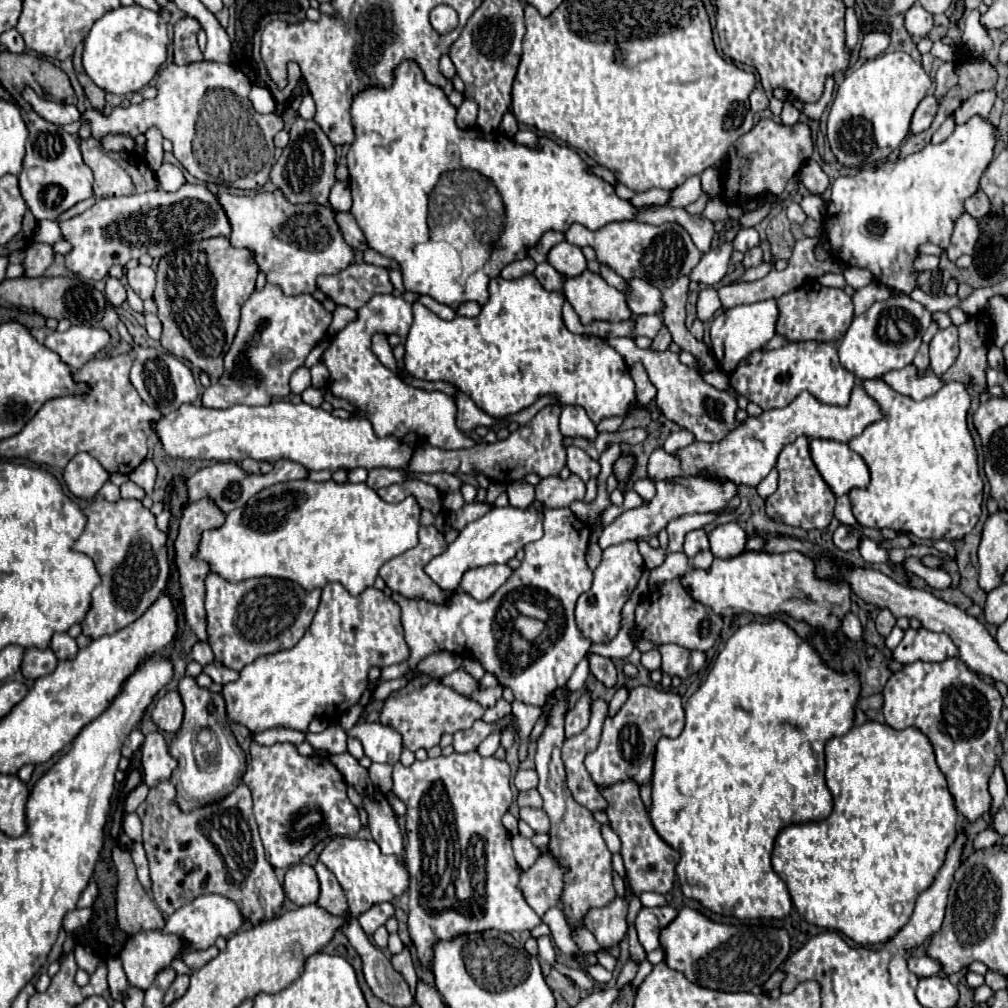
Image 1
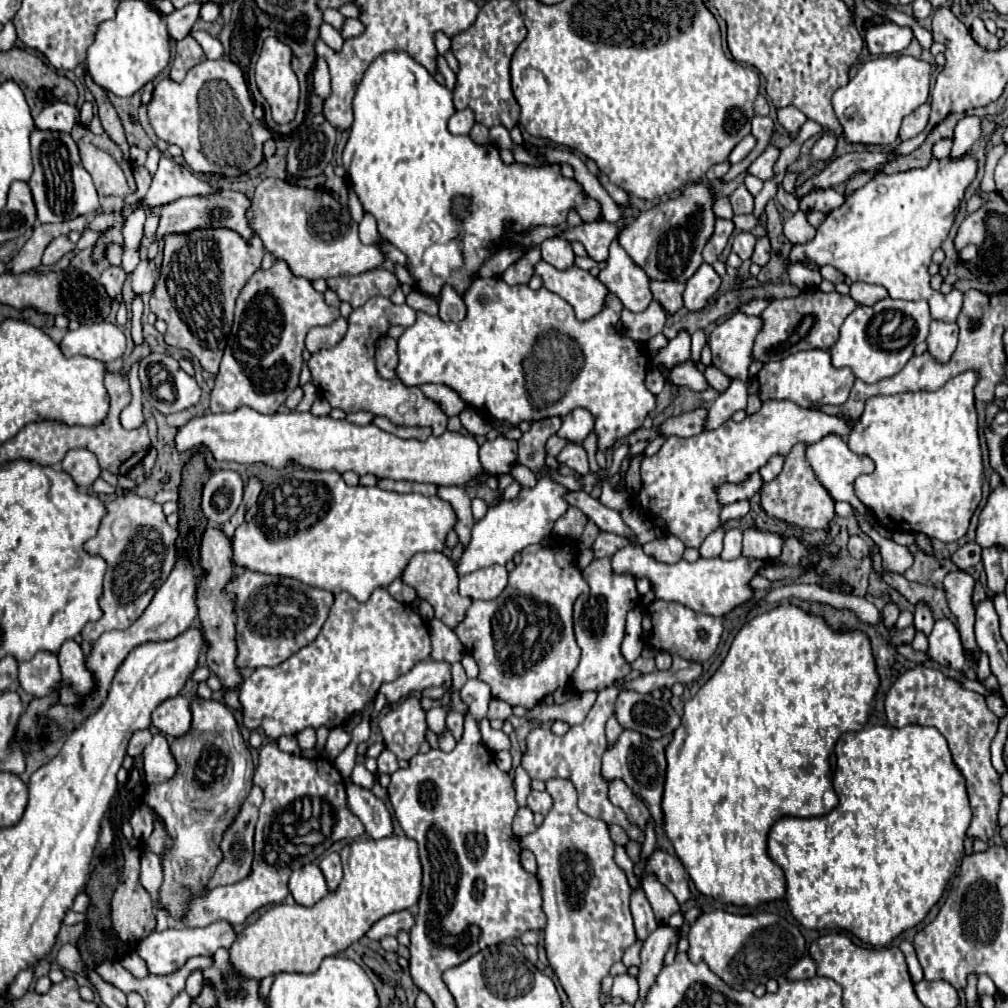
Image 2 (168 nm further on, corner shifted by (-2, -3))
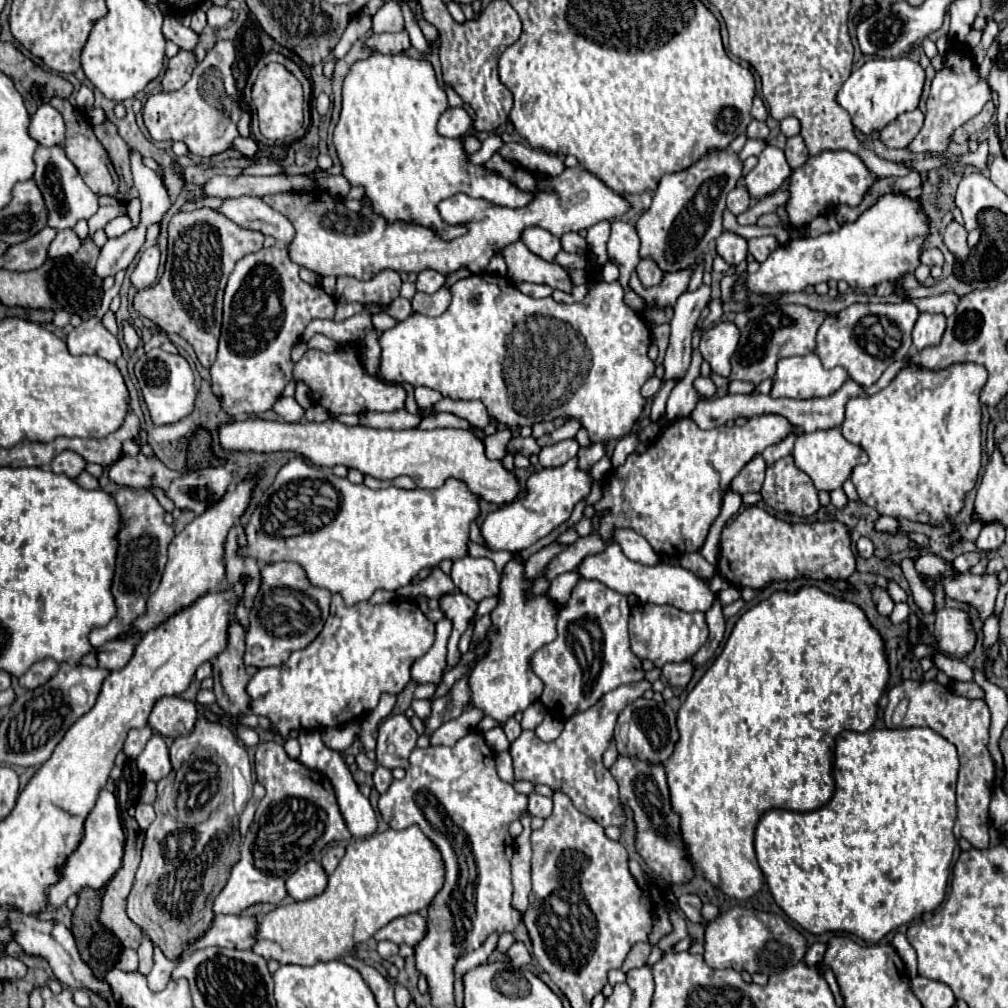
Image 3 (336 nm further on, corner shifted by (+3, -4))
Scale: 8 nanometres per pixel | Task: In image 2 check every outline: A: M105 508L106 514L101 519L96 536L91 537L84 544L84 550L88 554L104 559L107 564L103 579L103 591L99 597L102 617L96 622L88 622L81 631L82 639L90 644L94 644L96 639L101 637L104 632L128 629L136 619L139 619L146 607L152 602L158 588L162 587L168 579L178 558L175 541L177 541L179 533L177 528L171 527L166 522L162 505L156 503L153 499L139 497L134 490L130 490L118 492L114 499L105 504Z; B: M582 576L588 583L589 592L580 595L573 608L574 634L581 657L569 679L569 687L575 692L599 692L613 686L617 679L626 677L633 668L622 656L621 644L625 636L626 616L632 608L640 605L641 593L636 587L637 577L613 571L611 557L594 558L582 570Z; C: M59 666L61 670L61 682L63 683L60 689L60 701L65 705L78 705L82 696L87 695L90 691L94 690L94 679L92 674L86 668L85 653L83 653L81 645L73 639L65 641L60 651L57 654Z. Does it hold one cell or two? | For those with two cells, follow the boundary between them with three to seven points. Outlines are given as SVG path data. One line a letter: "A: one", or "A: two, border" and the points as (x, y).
A: one
B: one
C: one

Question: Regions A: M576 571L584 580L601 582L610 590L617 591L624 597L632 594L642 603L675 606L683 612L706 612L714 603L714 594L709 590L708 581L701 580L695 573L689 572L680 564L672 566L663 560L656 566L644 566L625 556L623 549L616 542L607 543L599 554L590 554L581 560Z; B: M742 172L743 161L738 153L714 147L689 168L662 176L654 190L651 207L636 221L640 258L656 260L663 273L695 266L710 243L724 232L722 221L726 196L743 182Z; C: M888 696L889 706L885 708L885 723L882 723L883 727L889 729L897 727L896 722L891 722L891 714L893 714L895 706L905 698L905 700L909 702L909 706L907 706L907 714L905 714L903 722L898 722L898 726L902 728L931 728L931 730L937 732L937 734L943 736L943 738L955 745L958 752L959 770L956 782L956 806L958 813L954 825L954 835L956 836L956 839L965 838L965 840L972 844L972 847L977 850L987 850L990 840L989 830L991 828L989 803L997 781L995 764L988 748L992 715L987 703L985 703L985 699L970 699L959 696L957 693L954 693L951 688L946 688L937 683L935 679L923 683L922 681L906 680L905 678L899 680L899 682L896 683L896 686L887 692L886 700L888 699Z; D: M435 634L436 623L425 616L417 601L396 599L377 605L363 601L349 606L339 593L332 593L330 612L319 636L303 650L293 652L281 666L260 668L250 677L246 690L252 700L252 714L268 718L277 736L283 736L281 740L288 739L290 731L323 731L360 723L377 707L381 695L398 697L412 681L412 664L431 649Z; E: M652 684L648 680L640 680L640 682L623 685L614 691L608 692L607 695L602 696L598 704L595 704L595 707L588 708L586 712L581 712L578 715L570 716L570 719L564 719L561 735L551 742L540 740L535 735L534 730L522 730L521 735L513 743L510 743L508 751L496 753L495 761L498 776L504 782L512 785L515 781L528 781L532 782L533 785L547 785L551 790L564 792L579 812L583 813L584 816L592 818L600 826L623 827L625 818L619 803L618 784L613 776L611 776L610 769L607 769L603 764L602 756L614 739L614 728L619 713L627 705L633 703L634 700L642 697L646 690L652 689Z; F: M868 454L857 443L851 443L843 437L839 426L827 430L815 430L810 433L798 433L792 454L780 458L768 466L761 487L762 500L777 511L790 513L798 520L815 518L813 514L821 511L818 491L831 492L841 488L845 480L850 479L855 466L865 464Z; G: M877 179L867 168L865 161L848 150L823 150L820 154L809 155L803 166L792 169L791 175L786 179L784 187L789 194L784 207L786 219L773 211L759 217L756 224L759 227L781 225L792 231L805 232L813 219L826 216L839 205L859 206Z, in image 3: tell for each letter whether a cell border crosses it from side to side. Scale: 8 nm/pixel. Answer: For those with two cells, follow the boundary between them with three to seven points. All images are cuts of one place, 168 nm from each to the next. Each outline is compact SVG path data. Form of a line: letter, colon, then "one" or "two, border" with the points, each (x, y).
A: one
B: one
C: one
D: one
E: two, border (508, 750), (512, 765), (515, 780)
F: two, border (792, 454), (793, 462), (818, 490)
G: one

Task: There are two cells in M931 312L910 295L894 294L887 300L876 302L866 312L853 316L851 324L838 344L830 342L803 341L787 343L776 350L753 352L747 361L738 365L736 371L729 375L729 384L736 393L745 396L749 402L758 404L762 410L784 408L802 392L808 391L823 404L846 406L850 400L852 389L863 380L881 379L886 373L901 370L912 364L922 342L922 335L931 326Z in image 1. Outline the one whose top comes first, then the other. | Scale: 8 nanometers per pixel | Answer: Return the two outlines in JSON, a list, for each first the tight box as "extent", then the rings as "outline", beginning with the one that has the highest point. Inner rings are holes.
[{"extent":[837,294,931,381],"outline":[[[894,294],[876,302],[866,312],[853,316],[851,324],[837,344],[839,363],[854,374],[856,381],[881,379],[886,373],[912,364],[922,342],[922,335],[931,326],[931,312],[910,295]]]},{"extent":[729,341,857,410],"outline":[[[803,341],[798,343],[787,343],[782,348],[776,350],[753,352],[747,361],[738,365],[736,371],[729,375],[729,384],[736,393],[745,396],[749,402],[758,404],[762,410],[771,410],[773,408],[784,408],[790,404],[794,398],[797,398],[802,392],[808,391],[823,404],[831,406],[846,406],[850,400],[852,389],[857,381],[854,374],[848,372],[846,368],[839,363],[837,344],[830,342]]]}]

